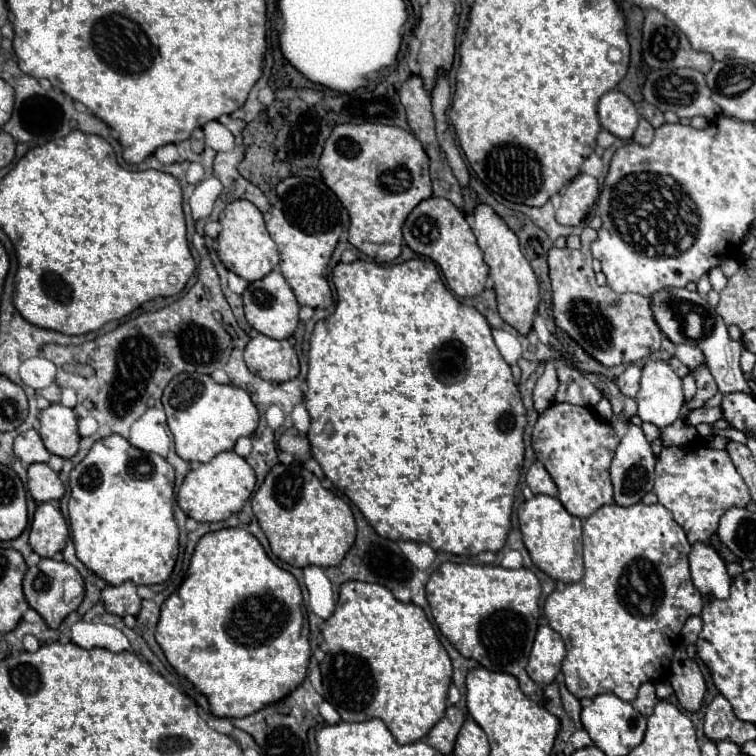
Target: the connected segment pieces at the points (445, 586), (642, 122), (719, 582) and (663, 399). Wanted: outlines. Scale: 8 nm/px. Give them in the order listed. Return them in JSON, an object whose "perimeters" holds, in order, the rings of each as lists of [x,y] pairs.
{"perimeters":[[[[443,563],[427,583],[427,601],[431,605],[433,619],[439,631],[451,641],[451,645],[467,659],[475,659],[489,671],[503,671],[517,677],[521,691],[533,701],[543,701],[543,691],[527,677],[527,659],[533,647],[537,621],[539,621],[539,595],[541,583],[533,571],[505,569],[501,565],[467,565],[467,563]]],[[[639,119],[639,125],[635,129],[635,135],[633,135],[633,141],[641,143],[641,145],[649,145],[653,141],[653,127],[649,125],[647,119]]],[[[701,541],[693,543],[689,553],[689,567],[691,567],[693,585],[703,595],[711,595],[715,599],[729,597],[731,577],[727,575],[725,561],[719,557],[719,553],[713,547]]],[[[649,359],[643,365],[641,387],[637,393],[641,421],[657,427],[669,427],[683,409],[683,381],[675,375],[671,365],[661,359]]]]}

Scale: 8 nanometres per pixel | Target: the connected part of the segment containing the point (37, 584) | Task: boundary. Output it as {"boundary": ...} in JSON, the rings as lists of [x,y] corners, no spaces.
{"boundary":[[[41,559],[35,567],[27,569],[23,579],[23,593],[27,597],[27,603],[43,617],[51,629],[57,629],[61,621],[80,606],[84,590],[84,580],[79,571],[73,565],[55,559]]]}

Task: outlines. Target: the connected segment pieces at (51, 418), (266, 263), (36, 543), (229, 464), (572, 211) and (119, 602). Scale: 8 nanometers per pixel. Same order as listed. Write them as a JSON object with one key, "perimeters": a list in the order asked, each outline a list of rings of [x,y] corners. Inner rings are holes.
{"perimeters":[[[[49,405],[41,411],[39,435],[49,453],[59,457],[73,457],[79,447],[77,415],[63,405]]],[[[247,199],[231,201],[223,209],[223,217],[219,217],[219,223],[221,223],[221,233],[217,237],[215,251],[229,271],[233,271],[235,275],[239,275],[251,283],[251,281],[263,279],[277,267],[277,263],[279,263],[277,245],[273,243],[273,239],[269,237],[269,233],[265,229],[261,211],[255,209],[255,205],[251,205],[251,201],[247,201]]],[[[41,503],[33,515],[29,543],[39,557],[63,551],[69,537],[67,521],[54,503]]],[[[225,451],[213,457],[209,463],[203,463],[187,473],[177,493],[177,505],[185,511],[187,517],[193,517],[199,523],[223,521],[241,511],[253,493],[256,481],[255,471],[243,457],[239,457],[235,451]]],[[[579,173],[565,189],[561,207],[557,209],[557,221],[567,227],[577,227],[585,219],[587,211],[595,205],[599,197],[597,179],[585,173]]],[[[125,581],[123,585],[107,585],[101,593],[101,599],[105,603],[105,611],[125,617],[125,615],[137,615],[141,611],[141,599],[137,595],[137,585],[131,581]]]]}

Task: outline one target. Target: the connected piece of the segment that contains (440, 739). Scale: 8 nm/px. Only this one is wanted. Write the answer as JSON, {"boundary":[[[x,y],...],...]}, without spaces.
{"boundary":[[[447,707],[445,711],[445,717],[429,731],[427,735],[427,743],[431,747],[435,747],[437,751],[441,751],[443,755],[449,755],[453,751],[453,745],[455,745],[455,737],[461,729],[465,721],[465,713],[457,707]]]}

